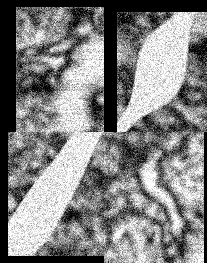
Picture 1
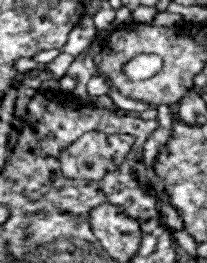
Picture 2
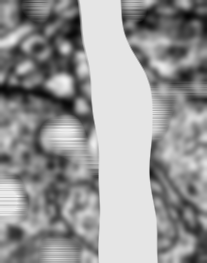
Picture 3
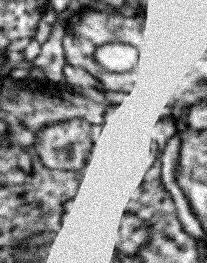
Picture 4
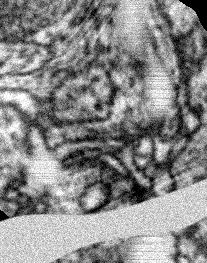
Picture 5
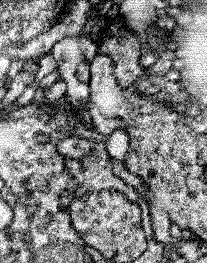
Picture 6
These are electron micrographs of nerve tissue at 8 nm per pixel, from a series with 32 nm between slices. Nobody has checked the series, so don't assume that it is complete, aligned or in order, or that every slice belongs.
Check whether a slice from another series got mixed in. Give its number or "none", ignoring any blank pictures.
none

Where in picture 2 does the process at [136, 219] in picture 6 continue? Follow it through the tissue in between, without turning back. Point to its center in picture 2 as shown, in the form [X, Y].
[109, 225]

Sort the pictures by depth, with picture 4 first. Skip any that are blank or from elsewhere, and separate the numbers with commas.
4, 2, 5, 1, 3, 6

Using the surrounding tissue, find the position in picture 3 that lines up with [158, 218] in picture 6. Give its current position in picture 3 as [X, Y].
[183, 209]

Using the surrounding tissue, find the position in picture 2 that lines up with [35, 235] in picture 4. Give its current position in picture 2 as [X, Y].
[60, 240]

